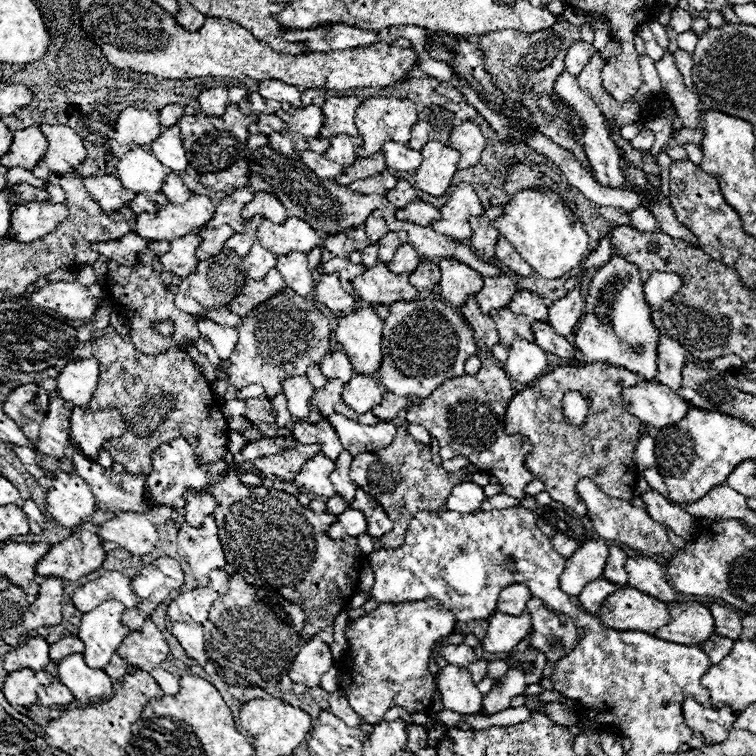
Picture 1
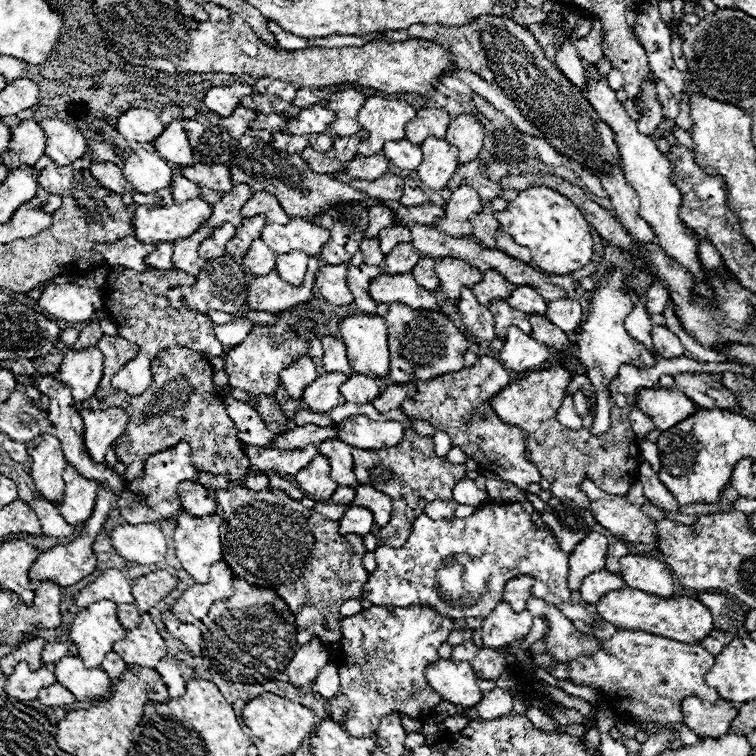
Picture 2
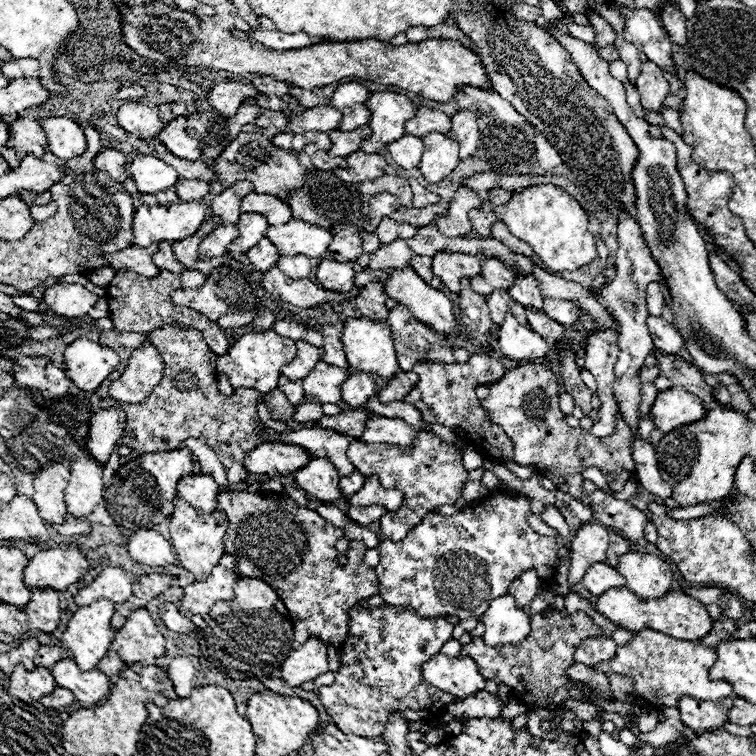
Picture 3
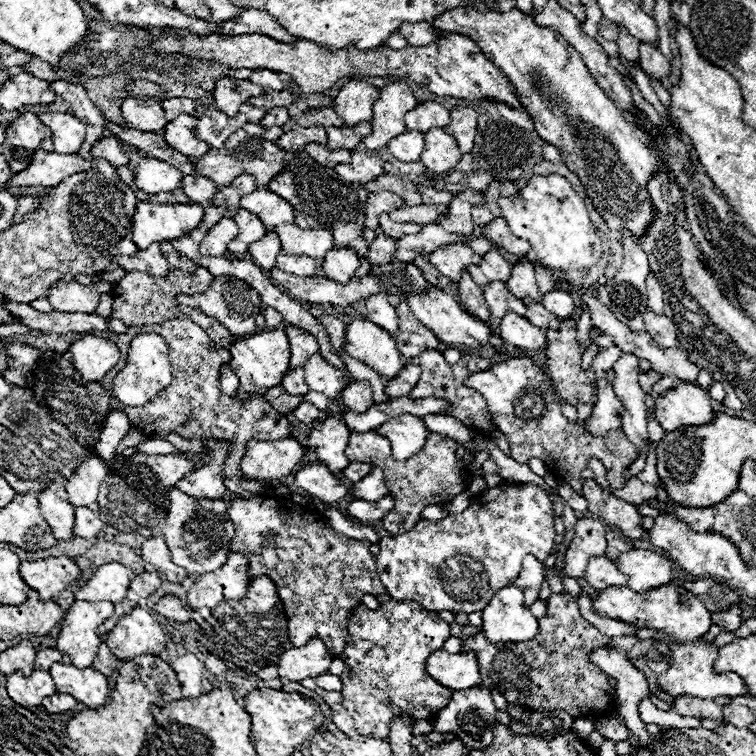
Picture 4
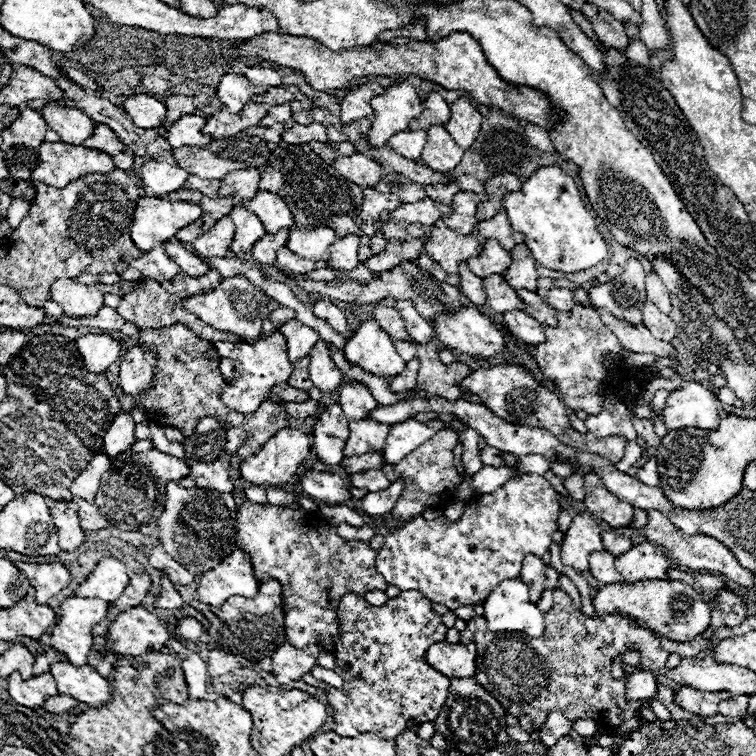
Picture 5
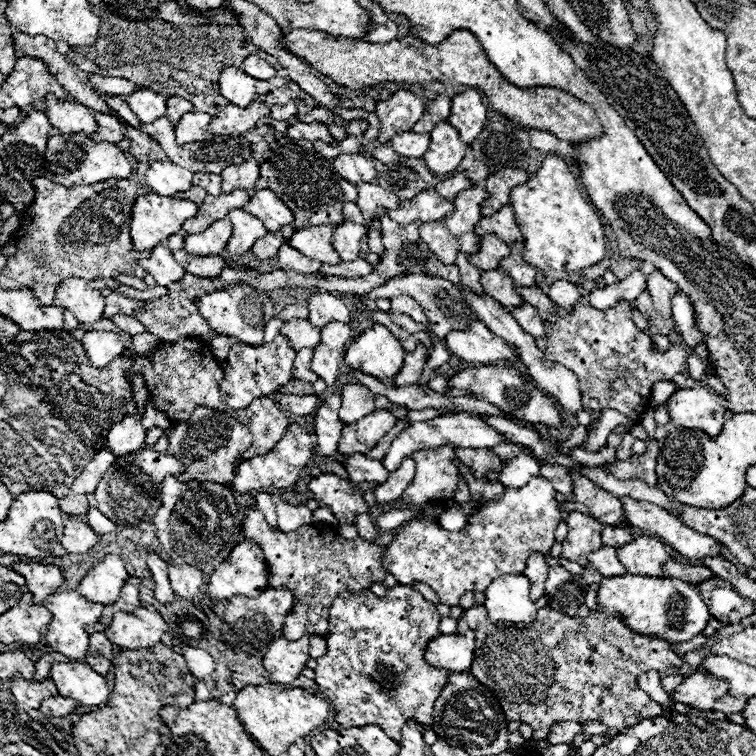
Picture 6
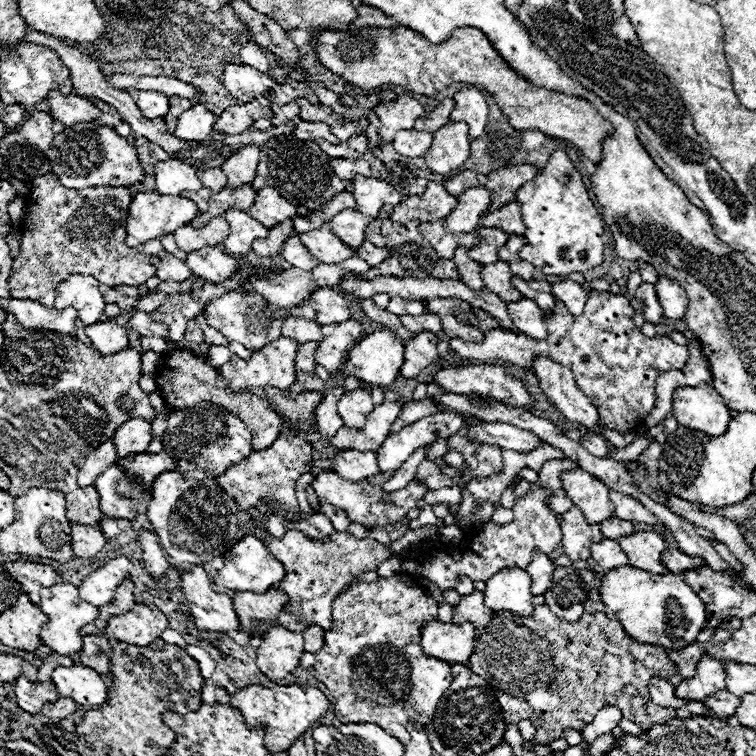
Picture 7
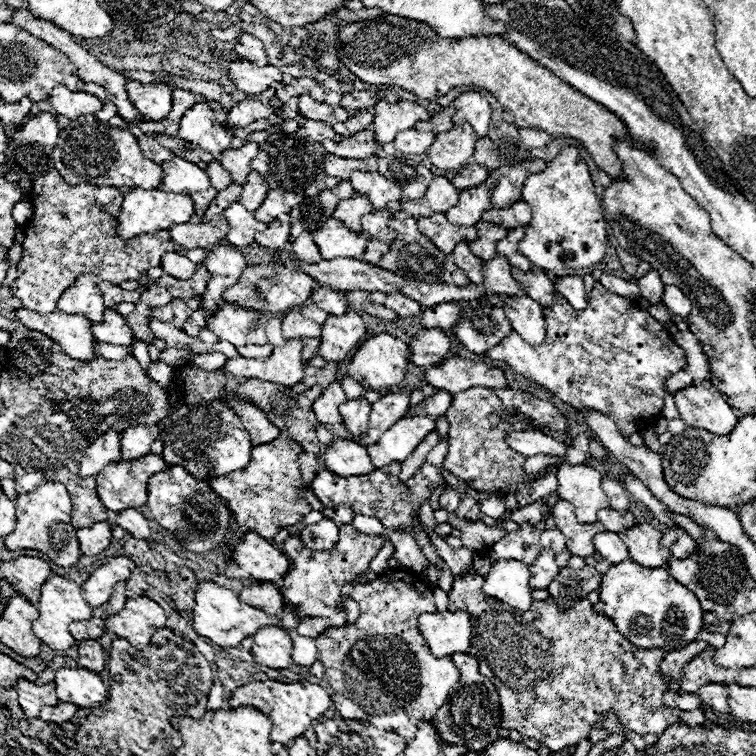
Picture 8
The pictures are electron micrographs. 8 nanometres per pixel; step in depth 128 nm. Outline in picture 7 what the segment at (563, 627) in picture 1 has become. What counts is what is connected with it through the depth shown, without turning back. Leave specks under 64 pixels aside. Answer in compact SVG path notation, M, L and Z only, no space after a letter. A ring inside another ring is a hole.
M664 678L650 682L650 694L652 694L652 702L656 702L658 706L664 706L664 708L680 708L680 706L688 704L688 700L676 698L674 686L670 686L670 682Z

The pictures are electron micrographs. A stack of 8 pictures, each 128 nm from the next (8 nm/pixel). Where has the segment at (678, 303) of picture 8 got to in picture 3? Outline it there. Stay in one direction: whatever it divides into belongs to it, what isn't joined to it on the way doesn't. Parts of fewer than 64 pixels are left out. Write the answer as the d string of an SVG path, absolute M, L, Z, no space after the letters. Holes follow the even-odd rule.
M650 282L648 284L648 312L650 314L656 314L656 316L662 316L662 310L664 310L664 292L662 292L662 286L658 282Z

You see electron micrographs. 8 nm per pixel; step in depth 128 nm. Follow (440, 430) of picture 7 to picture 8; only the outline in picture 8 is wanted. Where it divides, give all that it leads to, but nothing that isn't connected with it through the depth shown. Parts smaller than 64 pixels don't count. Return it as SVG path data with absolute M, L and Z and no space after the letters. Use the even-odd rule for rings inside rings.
M422 416L400 418L400 422L390 426L376 444L366 446L368 456L372 458L372 464L376 468L382 468L394 460L404 462L424 440L424 436L432 430L436 430L434 418L422 418Z

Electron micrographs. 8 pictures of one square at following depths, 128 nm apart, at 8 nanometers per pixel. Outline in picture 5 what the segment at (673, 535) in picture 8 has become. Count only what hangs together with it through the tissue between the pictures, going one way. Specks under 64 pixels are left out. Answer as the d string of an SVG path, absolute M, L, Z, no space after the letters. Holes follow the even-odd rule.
M670 568L668 570L668 580L680 580L680 582L686 582L690 584L696 592L702 594L702 598L706 602L710 602L714 596L716 596L716 590L724 588L724 580L718 578L718 576L712 576L712 574L700 574L700 572L684 572L684 570L676 570L676 568Z

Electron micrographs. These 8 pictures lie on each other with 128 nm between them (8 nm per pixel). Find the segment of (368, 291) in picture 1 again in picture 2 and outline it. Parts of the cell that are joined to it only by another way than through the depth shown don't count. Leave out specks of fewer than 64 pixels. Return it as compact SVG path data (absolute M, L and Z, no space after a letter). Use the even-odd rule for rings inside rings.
M380 274L370 286L370 296L376 302L404 302L412 310L440 310L434 292L416 284L412 274Z

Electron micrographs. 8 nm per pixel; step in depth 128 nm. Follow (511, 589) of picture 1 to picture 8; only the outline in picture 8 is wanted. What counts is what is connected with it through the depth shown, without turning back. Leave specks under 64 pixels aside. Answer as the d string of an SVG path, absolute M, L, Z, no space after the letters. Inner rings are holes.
M542 550L540 558L530 566L530 588L548 588L558 572L560 568L556 564L556 554L552 550Z

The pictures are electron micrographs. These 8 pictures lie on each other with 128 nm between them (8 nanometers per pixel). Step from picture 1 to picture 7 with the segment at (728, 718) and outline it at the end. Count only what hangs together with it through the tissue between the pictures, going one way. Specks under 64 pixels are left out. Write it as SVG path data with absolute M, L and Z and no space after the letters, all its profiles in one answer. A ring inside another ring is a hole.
M704 654L696 666L696 674L692 678L682 680L680 686L676 686L676 696L704 702L706 696L724 688L726 672L722 668L722 662L716 662L714 658L708 658L708 654Z

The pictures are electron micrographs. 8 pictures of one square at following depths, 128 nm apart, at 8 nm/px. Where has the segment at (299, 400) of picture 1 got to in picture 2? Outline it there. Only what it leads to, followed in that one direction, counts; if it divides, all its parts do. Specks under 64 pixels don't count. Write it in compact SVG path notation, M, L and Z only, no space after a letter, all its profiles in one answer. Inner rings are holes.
M302 356L302 358L296 360L296 364L292 364L286 370L280 372L280 382L292 398L300 400L302 392L304 392L304 386L314 382L316 376L318 376L316 362L310 356Z

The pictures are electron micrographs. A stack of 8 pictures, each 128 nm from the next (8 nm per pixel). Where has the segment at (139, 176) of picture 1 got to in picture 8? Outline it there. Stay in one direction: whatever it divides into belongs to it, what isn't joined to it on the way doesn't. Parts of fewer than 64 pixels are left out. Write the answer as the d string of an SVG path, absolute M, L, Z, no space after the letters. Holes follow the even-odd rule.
M174 156L170 162L162 162L162 170L164 170L162 188L168 192L188 194L194 190L202 192L210 188L210 178L206 170L184 158Z

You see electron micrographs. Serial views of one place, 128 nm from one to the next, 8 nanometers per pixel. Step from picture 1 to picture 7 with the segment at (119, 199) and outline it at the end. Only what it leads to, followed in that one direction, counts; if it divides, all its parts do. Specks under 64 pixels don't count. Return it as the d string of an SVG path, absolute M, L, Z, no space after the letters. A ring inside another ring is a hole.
M92 98L92 102L102 110L102 116L98 118L98 122L102 124L102 126L116 126L118 122L120 122L120 114L116 112L116 108L114 106L108 106L106 102L100 102L98 98Z

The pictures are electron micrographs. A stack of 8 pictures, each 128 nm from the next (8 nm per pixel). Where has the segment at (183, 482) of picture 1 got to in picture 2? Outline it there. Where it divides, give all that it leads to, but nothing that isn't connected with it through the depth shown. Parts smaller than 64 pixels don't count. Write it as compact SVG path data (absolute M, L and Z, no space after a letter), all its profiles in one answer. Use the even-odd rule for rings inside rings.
M180 442L178 446L148 456L146 462L144 462L142 474L134 480L126 480L124 490L118 494L118 500L116 500L116 508L118 508L120 516L124 518L124 522L132 522L132 524L156 522L156 520L172 518L181 511L178 492L176 492L178 482L182 482L182 480L196 482L198 480L198 470L190 462L188 442ZM178 446L186 446L186 448L178 450Z

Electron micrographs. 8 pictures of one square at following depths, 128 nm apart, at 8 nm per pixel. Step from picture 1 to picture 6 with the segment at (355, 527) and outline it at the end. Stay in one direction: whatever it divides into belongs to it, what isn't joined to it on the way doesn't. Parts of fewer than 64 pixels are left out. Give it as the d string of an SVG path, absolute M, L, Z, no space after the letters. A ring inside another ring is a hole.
M406 458L400 464L400 470L396 470L396 474L390 474L388 482L380 484L374 490L376 502L394 502L394 500L398 500L402 496L402 492L408 488L408 484L412 482L414 472L416 472L416 462L412 458Z

